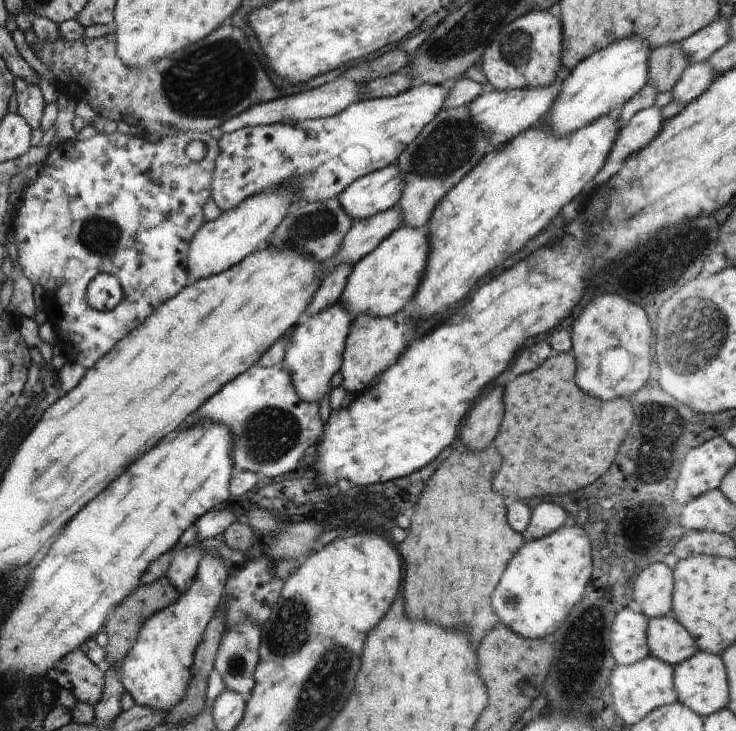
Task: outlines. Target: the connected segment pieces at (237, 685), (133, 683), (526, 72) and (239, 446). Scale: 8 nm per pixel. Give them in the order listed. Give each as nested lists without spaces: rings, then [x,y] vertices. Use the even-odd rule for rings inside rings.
[[[250,620],[223,633],[213,668],[222,676],[229,691],[245,697],[252,692],[261,634],[261,626]]]
[[[201,554],[196,578],[192,580],[190,588],[184,594],[179,594],[173,604],[146,620],[138,634],[138,640],[126,652],[118,666],[120,682],[136,704],[166,712],[186,696],[192,682],[198,644],[202,642],[202,634],[206,632],[210,619],[214,618],[223,601],[228,578],[228,568],[218,554]]]
[[[536,10],[516,18],[499,28],[488,48],[482,52],[480,63],[488,80],[488,87],[504,92],[510,89],[548,88],[556,82],[563,68],[561,21],[548,10]]]
[[[256,364],[222,385],[189,421],[220,422],[228,426],[233,438],[234,467],[272,479],[296,470],[305,450],[320,442],[318,438],[322,438],[324,426],[318,406],[316,402],[304,402],[298,396],[284,368]]]

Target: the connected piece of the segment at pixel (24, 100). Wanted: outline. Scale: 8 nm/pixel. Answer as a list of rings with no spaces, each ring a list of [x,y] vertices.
[[[18,78],[17,94],[17,113],[22,115],[22,118],[25,118],[32,128],[40,128],[40,120],[44,114],[44,107],[47,105],[40,87],[37,84],[26,82],[23,78]]]

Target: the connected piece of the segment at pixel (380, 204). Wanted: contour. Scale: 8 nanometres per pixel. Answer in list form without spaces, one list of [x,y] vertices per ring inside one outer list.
[[[394,163],[358,178],[338,197],[353,221],[368,220],[394,207],[402,196],[404,184],[404,175]]]

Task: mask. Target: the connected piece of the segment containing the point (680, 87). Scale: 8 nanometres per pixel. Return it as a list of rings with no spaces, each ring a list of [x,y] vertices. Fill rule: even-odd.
[[[708,61],[700,64],[690,64],[682,73],[680,80],[672,88],[672,100],[676,104],[685,104],[696,100],[701,94],[704,94],[715,76],[712,74],[712,68],[708,66]]]

